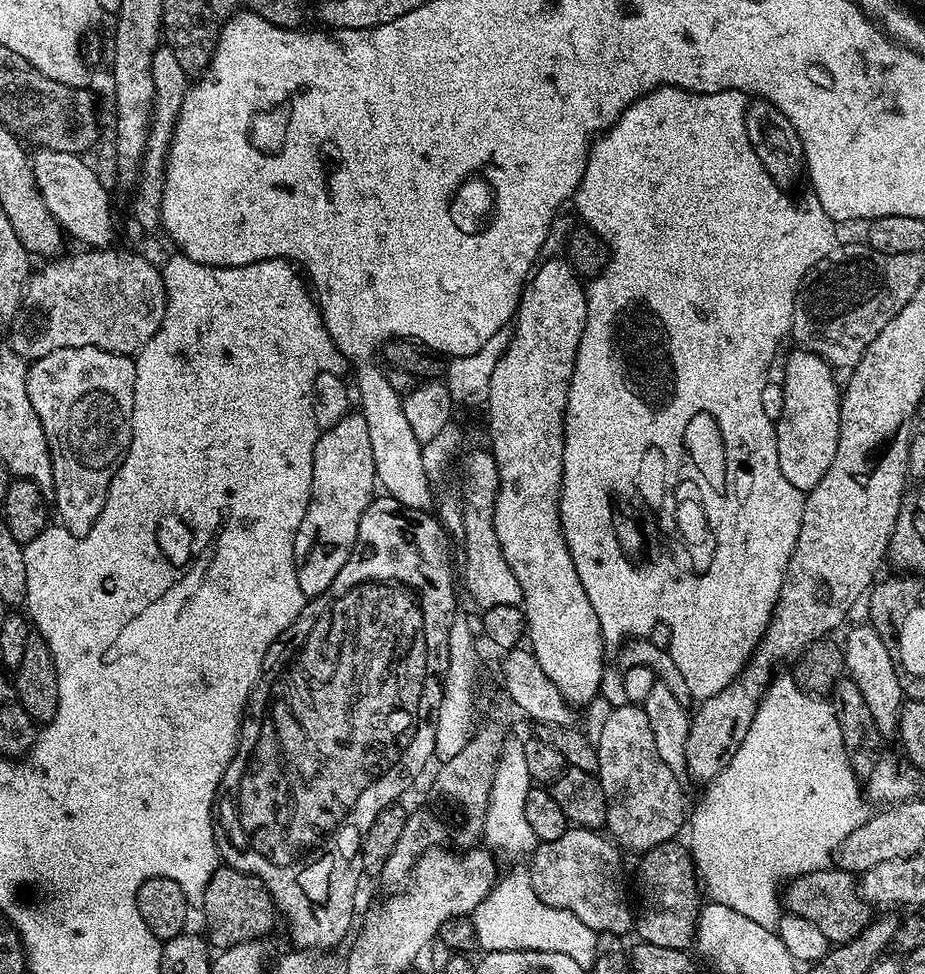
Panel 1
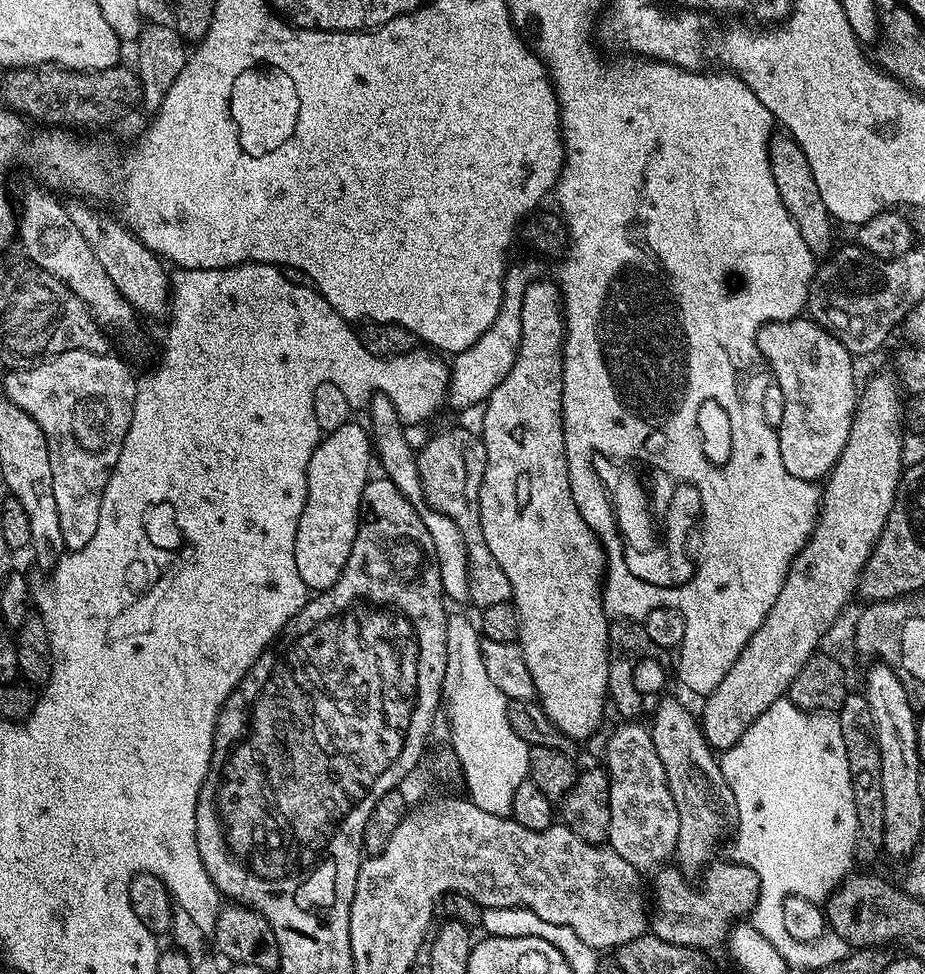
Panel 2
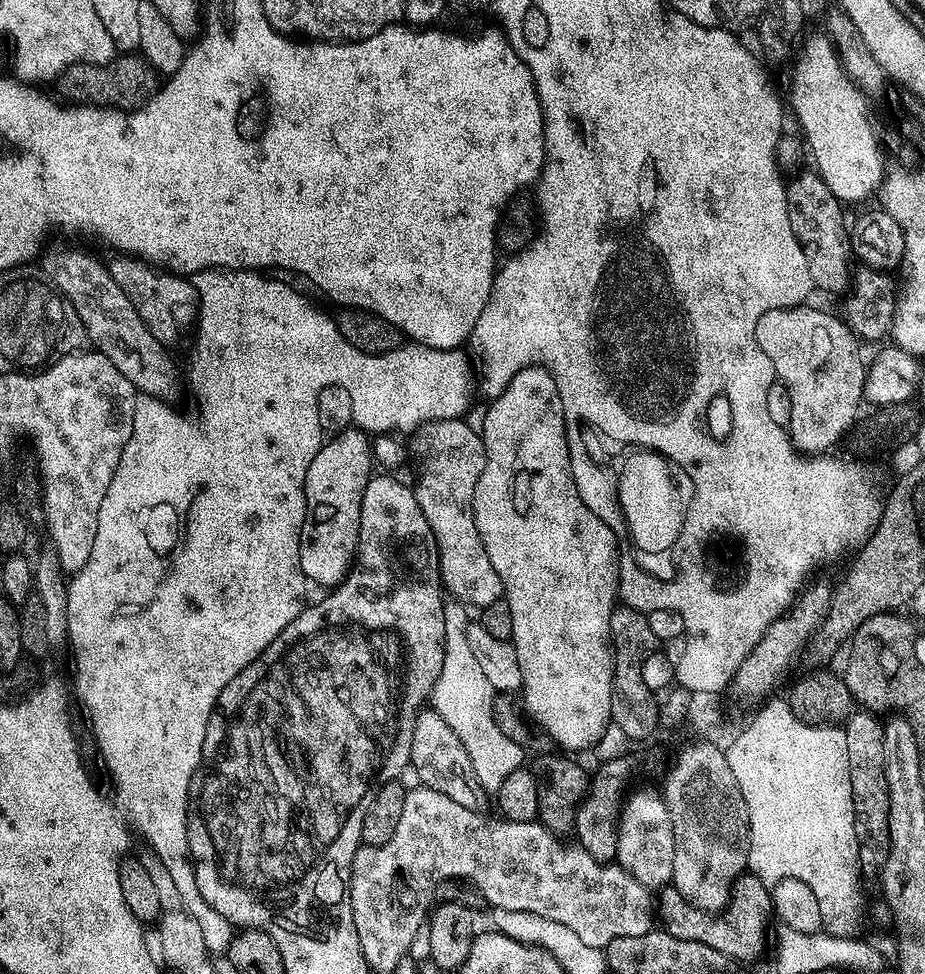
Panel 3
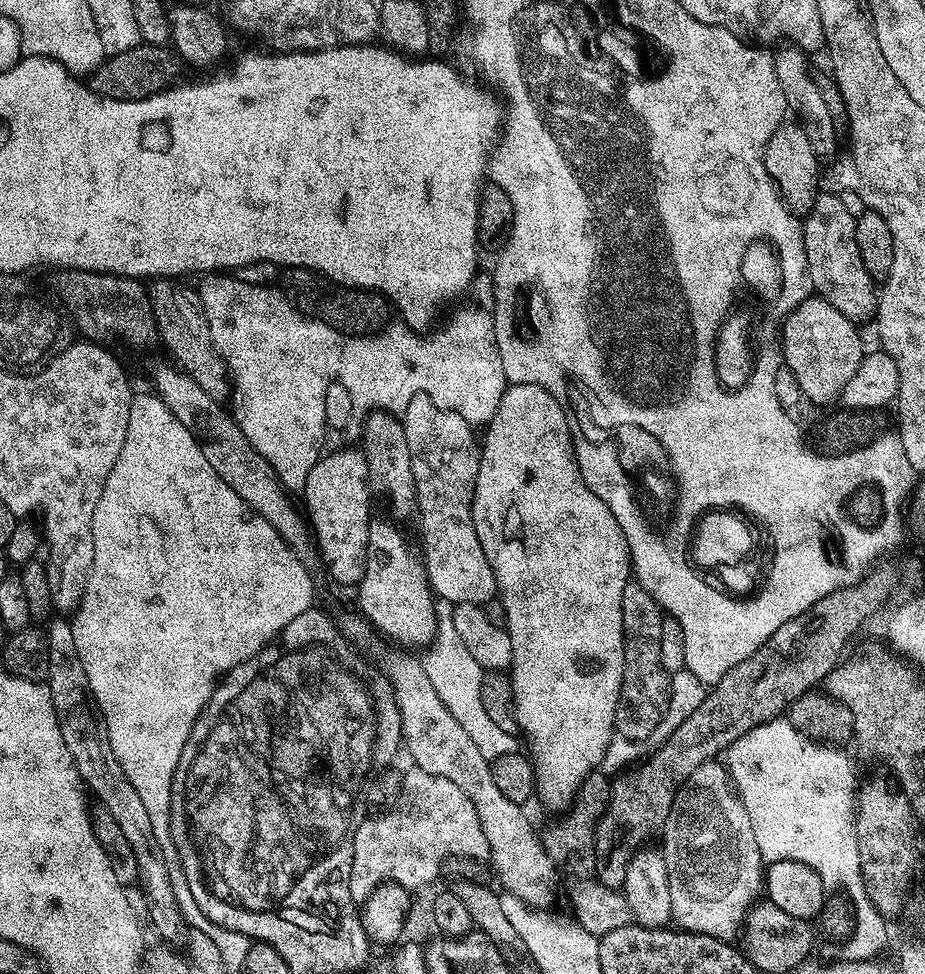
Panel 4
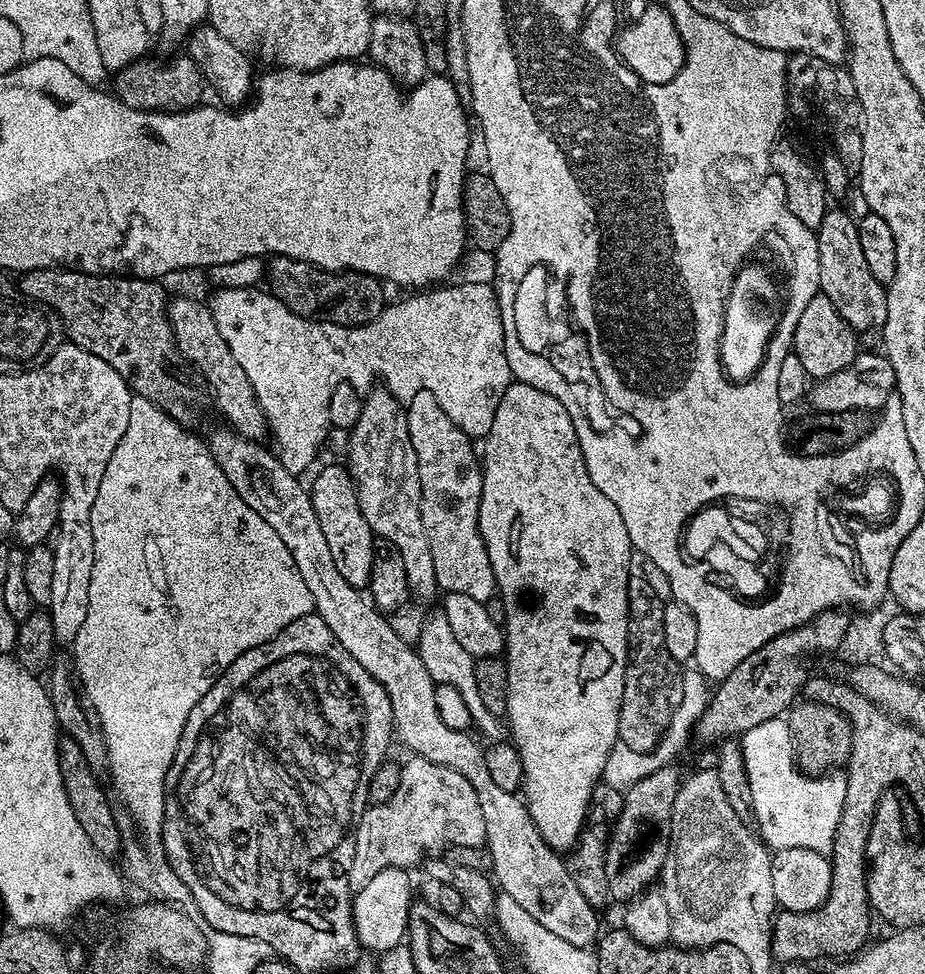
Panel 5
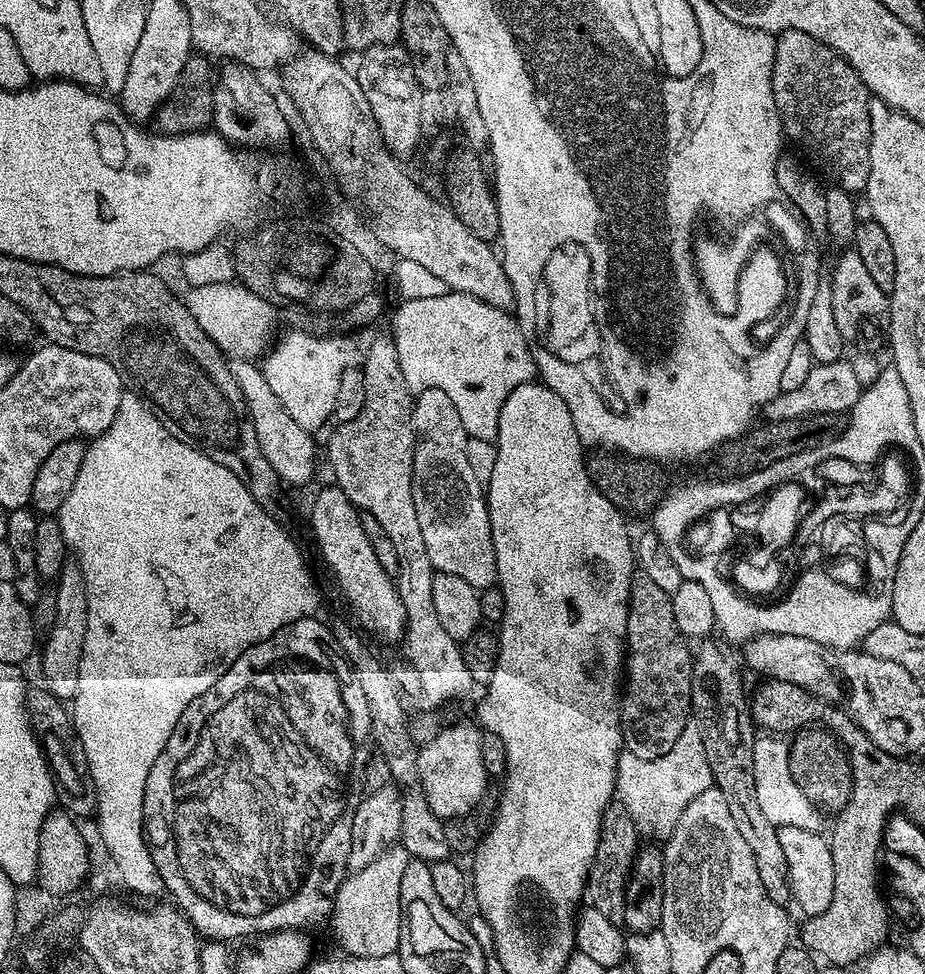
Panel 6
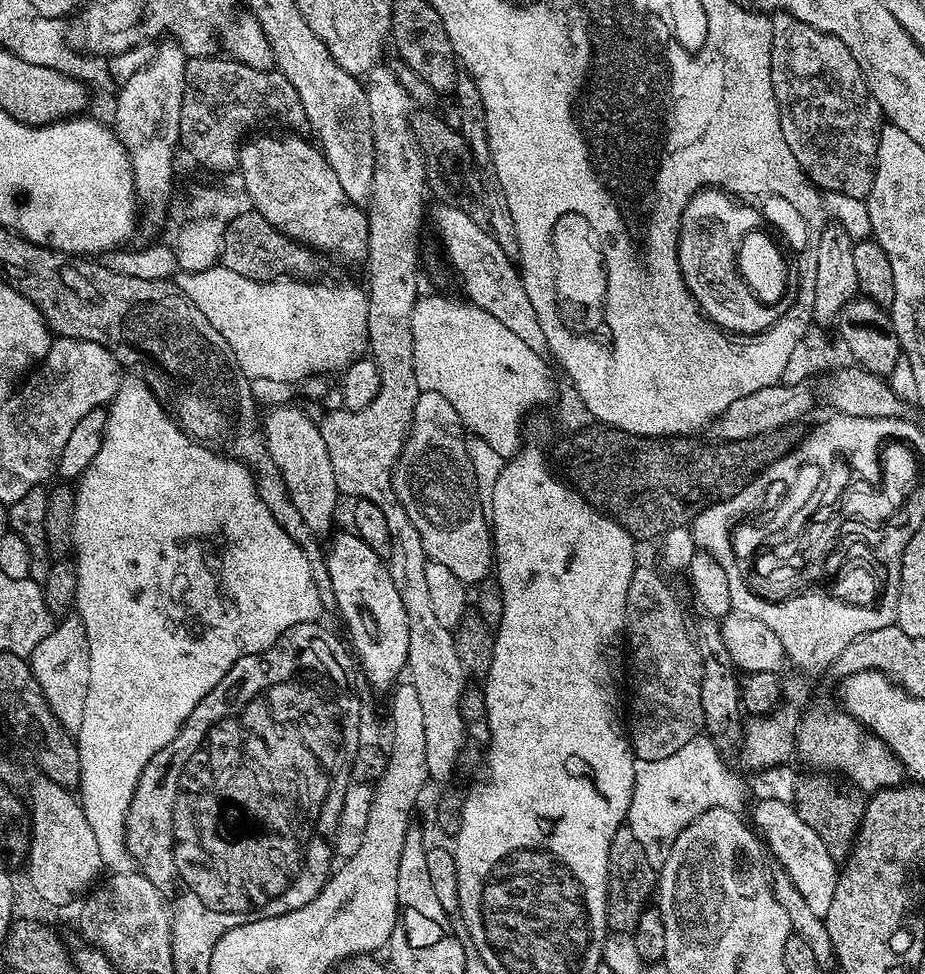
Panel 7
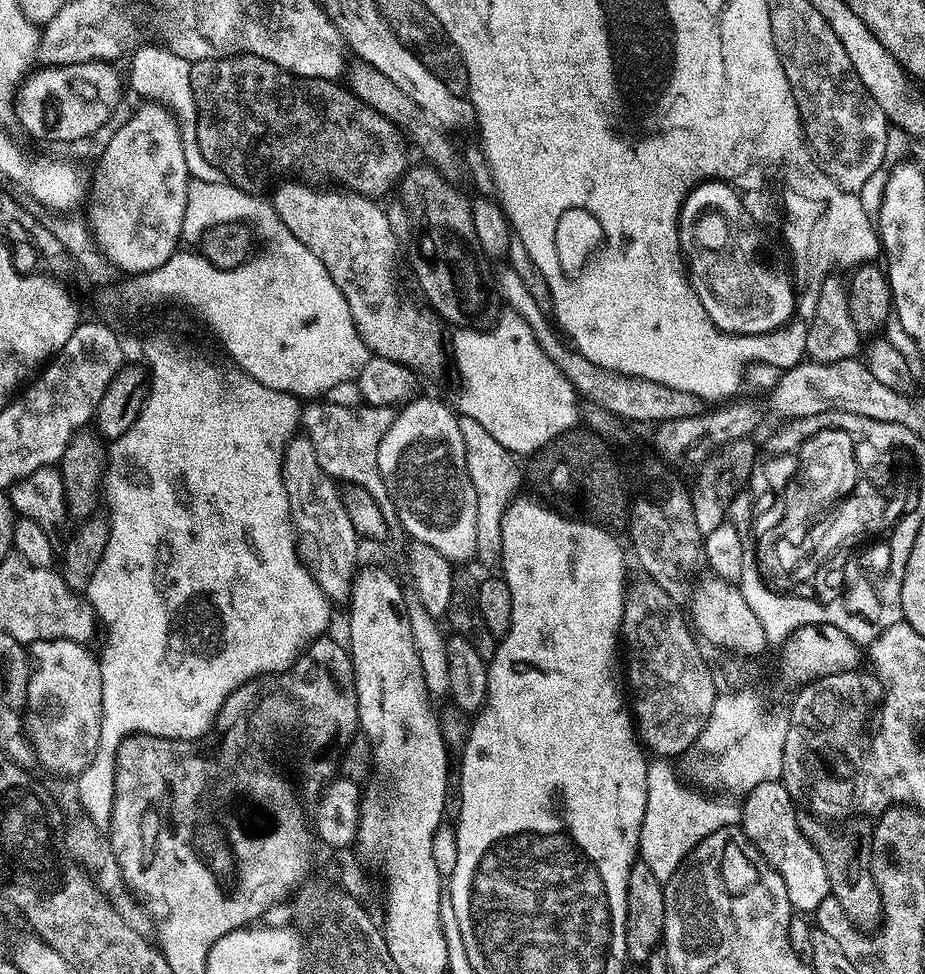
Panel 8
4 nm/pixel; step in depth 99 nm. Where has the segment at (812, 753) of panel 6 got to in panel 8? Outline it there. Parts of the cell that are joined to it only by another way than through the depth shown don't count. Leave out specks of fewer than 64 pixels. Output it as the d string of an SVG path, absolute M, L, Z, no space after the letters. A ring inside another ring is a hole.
M815 814L798 815L798 830L822 858L828 875L828 890L831 899L839 900L840 908L857 926L875 925L881 919L880 895L872 877L872 830L871 819L857 814L839 822L829 822Z

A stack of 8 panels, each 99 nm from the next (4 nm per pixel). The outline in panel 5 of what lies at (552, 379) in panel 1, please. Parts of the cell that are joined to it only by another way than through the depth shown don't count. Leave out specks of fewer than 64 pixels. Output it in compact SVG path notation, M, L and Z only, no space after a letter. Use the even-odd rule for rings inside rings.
M513 382L508 385L508 389L502 394L502 398L498 402L498 410L494 410L494 418L492 425L488 431L486 439L483 441L484 452L482 448L482 494L480 495L480 505L478 506L478 526L480 533L484 539L486 546L486 554L490 554L490 566L494 570L494 578L496 579L496 587L498 595L504 601L508 615L506 617L506 663L508 666L508 697L506 698L506 728L512 731L510 736L511 743L515 744L518 754L522 758L522 770L524 771L524 783L522 785L522 799L528 806L528 813L536 829L540 832L544 841L546 841L553 850L561 850L560 848L575 849L576 841L579 840L581 832L584 830L584 819L588 817L588 803L592 801L592 792L597 784L601 783L604 767L606 766L606 758L610 758L610 750L618 742L618 714L620 713L620 703L622 702L622 690L624 689L624 671L628 665L628 577L632 564L632 556L634 557L634 549L630 542L630 534L626 534L626 522L622 522L622 514L618 514L618 506L614 506L614 502L610 502L610 498L606 498L606 494L602 494L602 490L598 490L598 486L594 486L594 482L590 482L590 470L586 470L586 462L582 458L582 450L578 442L578 434L574 430L574 422L570 418L570 414L566 414L566 406L562 406L562 402L558 402L558 398L554 398L550 394L546 394L542 390L534 390L534 386L526 386L519 382Z

